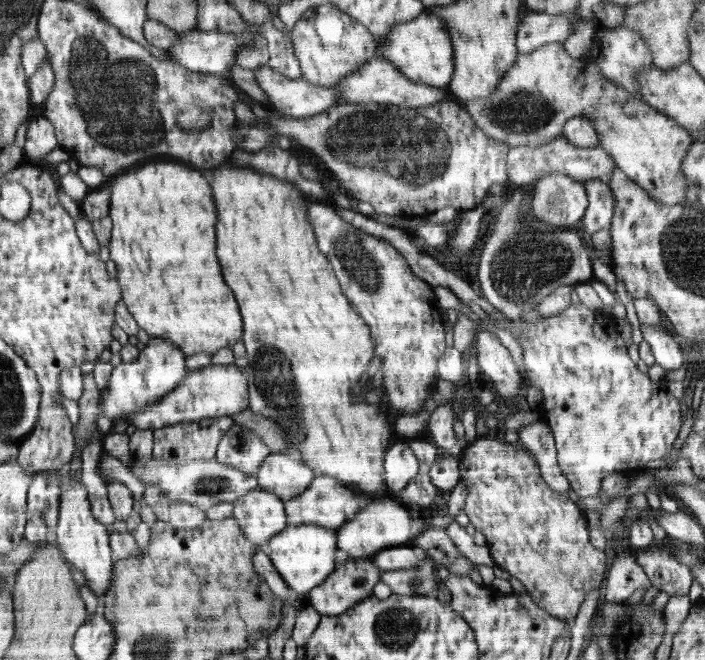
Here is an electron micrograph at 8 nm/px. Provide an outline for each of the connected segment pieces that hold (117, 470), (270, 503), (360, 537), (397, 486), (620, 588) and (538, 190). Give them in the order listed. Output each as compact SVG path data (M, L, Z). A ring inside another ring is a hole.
M103 452L98 464L98 470L104 480L108 480L109 482L118 480L124 483L132 492L133 499L143 501L143 494L146 488L144 484L142 484L142 480L138 480L138 478L130 472L128 464L124 464L121 460L118 460L118 458L114 458L114 456Z
M256 489L248 492L246 495L240 496L233 504L232 517L239 521L240 528L247 534L247 538L252 544L258 544L265 548L267 542L274 535L287 527L288 518L284 508L284 501L280 500L273 492Z
M382 498L371 500L363 511L359 511L355 518L344 524L338 530L340 550L344 550L349 560L370 559L378 551L390 547L405 546L411 537L412 517L407 506L396 498Z
M404 441L392 445L386 455L386 479L388 488L397 494L418 474L419 461L409 443Z
M621 553L612 562L607 579L603 581L602 600L622 603L636 590L650 590L652 582L632 554Z
M550 173L536 181L529 187L528 209L532 209L529 220L532 224L544 224L544 227L573 226L580 222L589 207L589 200L586 200L587 190L582 188L582 183L574 182L567 175Z

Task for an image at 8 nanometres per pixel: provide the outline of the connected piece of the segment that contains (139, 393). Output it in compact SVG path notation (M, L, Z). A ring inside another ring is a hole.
M150 337L145 348L139 352L134 362L130 364L120 363L114 366L110 372L110 380L106 384L106 390L100 392L100 416L107 416L115 422L122 418L126 419L134 410L140 407L148 407L168 395L170 391L176 390L180 382L187 378L187 354L164 338Z

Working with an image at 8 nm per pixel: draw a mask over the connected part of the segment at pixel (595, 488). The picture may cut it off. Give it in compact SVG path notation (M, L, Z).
M272 141L256 154L244 154L244 162L254 170L260 168L260 172L300 184L310 198L333 206L343 220L366 234L392 240L392 244L396 244L396 248L408 256L408 264L412 264L412 268L416 268L416 272L420 272L420 276L424 276L432 287L448 287L466 306L474 303L503 327L510 328L512 336L523 348L524 365L520 370L527 386L535 386L542 391L538 410L543 413L544 421L555 438L558 465L568 478L570 488L582 499L586 496L598 497L606 476L618 472L634 473L643 469L648 462L662 459L670 453L682 422L680 400L662 390L662 386L652 381L648 373L636 368L628 355L628 346L616 331L612 316L571 302L570 307L557 316L543 318L535 324L509 319L486 299L479 297L468 282L433 259L428 250L419 250L408 232L377 223L374 217L357 212L355 208L337 206L320 180L311 181L301 176L294 151L283 150Z

